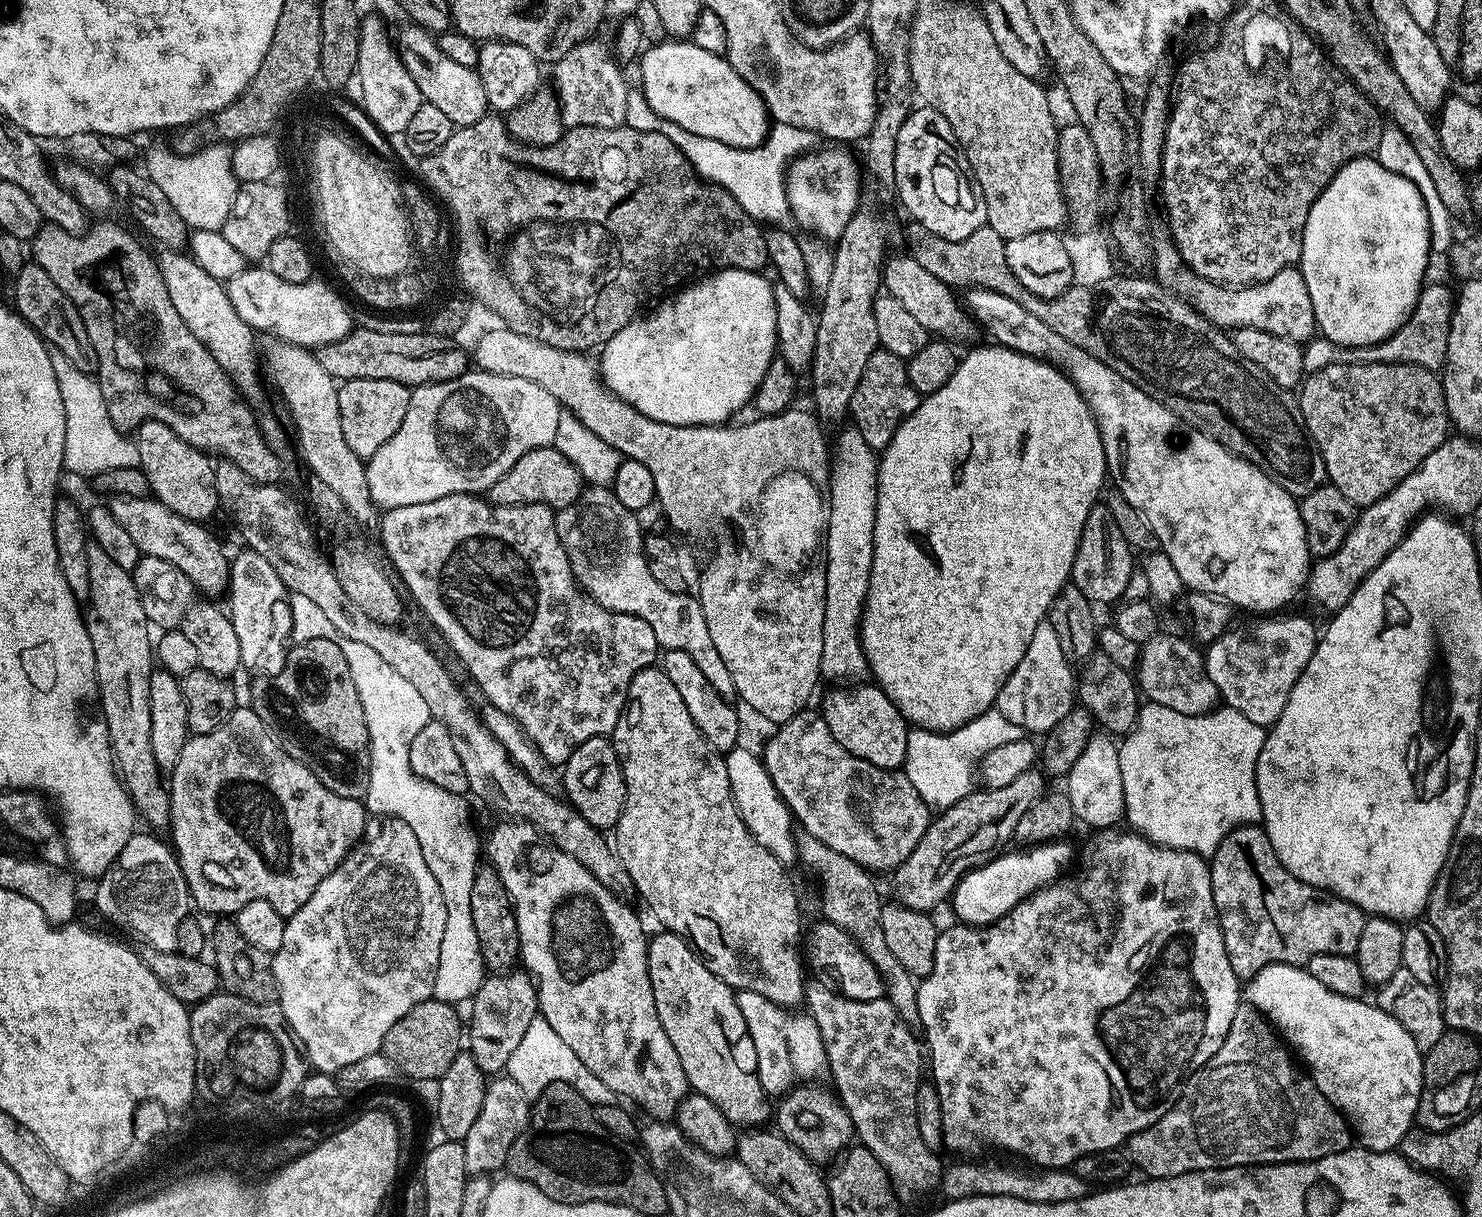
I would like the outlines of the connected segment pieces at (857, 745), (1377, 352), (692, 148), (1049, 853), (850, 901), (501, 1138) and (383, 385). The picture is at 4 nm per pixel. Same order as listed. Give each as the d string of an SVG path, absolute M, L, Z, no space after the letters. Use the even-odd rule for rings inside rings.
M875 683L860 684L849 692L828 692L822 715L838 746L879 768L903 769L910 725L886 693Z
M1431 284L1421 288L1414 310L1408 315L1406 322L1398 326L1398 330L1394 330L1394 334L1371 347L1359 349L1361 361L1378 364L1417 364L1433 370L1443 369L1448 353L1448 323L1452 321L1454 296L1453 293L1448 293L1446 285Z
M632 90L628 93L624 110L625 127L635 132L658 131L664 137L670 138L682 150L684 157L692 164L701 180L717 184L726 190L742 206L747 216L768 226L780 226L789 219L788 199L784 189L784 173L789 163L797 156L804 155L813 147L813 133L795 128L789 124L773 123L768 130L768 136L756 148L736 149L734 146L723 145L713 138L699 137L682 126L663 120L657 116L645 99L643 93ZM765 220L765 221L764 221Z
M1045 842L1025 847L1025 852L1004 852L993 855L970 872L964 873L950 897L950 905L956 911L955 919L973 926L991 924L999 920L1020 900L1024 900L1037 888L1055 881L1065 871L1068 859L1073 859L1074 848L1064 842Z
M801 831L795 837L796 855L799 863L812 868L814 875L820 879L820 888L824 891L824 916L823 919L829 924L838 926L848 933L849 940L860 949L862 954L873 964L884 981L886 999L898 1010L898 1014L904 1023L912 1026L920 1019L918 1014L918 998L916 990L917 981L890 954L890 946L886 946L886 934L882 930L882 901L880 892L876 889L873 873L864 868L858 862L838 854L838 850L830 850L818 838L814 838L808 832Z
M507 1074L497 1075L487 1081L482 1098L482 1110L478 1110L478 1118L474 1126L470 1126L470 1134L462 1141L466 1170L469 1177L491 1177L491 1172L499 1173L508 1163L510 1146L524 1133L530 1119L530 1100Z
M350 379L339 385L339 426L343 441L355 456L367 460L384 445L401 425L409 406L411 389L385 379Z

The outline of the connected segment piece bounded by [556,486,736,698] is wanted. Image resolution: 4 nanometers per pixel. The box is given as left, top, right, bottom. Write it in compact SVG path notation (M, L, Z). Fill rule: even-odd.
M585 487L584 491L570 506L556 512L556 533L566 550L566 558L570 562L570 570L577 585L585 596L611 612L625 612L631 616L642 618L650 630L654 630L657 645L664 650L682 650L698 664L706 682L720 696L732 698L736 696L734 682L730 678L730 670L726 670L726 662L722 662L718 649L710 638L710 629L706 627L706 614L702 614L702 606L695 595L688 596L684 592L672 593L662 588L662 583L655 579L648 569L648 556L640 553L640 524L633 513L627 512L620 505L611 487Z

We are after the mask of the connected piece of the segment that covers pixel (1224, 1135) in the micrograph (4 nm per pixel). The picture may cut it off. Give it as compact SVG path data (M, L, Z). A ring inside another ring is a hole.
M1241 1003L1240 1009L1234 1014L1234 1022L1230 1022L1230 1030L1214 1058L1210 1058L1201 1068L1195 1069L1185 1079L1181 1089L1180 1097L1174 1102L1174 1106L1166 1114L1162 1114L1153 1125L1141 1132L1134 1133L1126 1143L1126 1156L1133 1165L1136 1164L1145 1173L1148 1178L1165 1180L1178 1174L1187 1172L1201 1172L1211 1168L1242 1168L1245 1166L1259 1166L1261 1164L1292 1164L1295 1160L1317 1160L1326 1154L1341 1152L1347 1148L1353 1147L1354 1133L1348 1127L1348 1122L1329 1100L1324 1097L1322 1090L1313 1082L1312 1077L1307 1071L1302 1070L1301 1065L1294 1059L1293 1053L1286 1047L1285 1041L1281 1039L1275 1028L1268 1023L1268 1018L1260 1013L1259 1009L1253 1008L1251 1004Z

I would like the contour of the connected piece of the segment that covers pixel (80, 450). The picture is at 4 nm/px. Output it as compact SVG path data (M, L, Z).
M76 372L71 375L61 375L58 380L65 418L63 467L85 478L91 478L97 472L137 467L140 455L136 445L132 442L126 444L125 437L110 422L99 383L93 377L91 380L88 374Z

